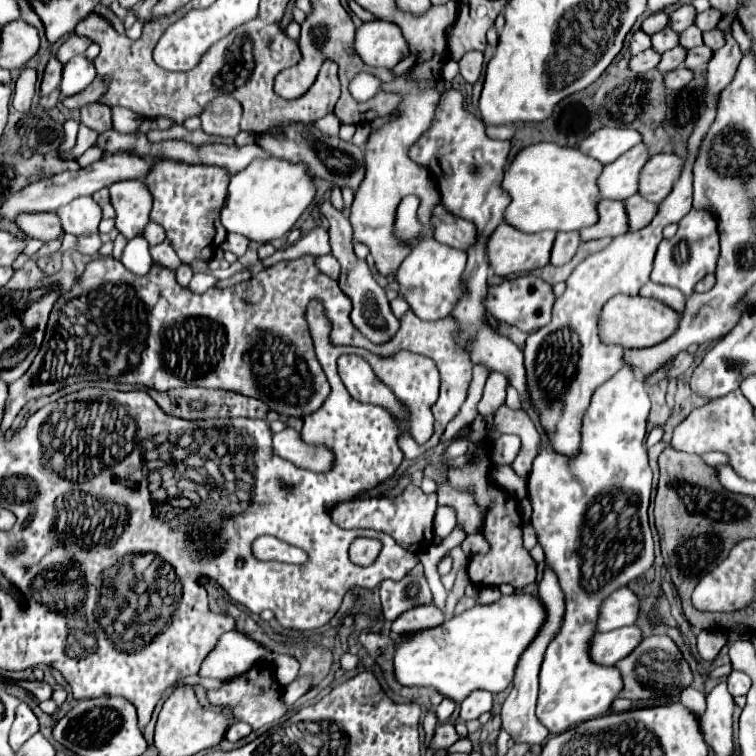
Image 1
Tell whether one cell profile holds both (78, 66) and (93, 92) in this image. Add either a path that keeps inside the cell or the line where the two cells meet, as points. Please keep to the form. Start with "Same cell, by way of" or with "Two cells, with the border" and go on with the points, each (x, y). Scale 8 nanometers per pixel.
Two cells, with the border (61, 99), (76, 95), (77, 93), (84, 91), (89, 85), (91, 85), (91, 83), (95, 80), (95, 77), (98, 74)

